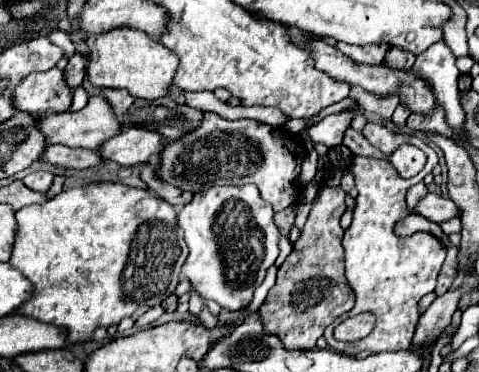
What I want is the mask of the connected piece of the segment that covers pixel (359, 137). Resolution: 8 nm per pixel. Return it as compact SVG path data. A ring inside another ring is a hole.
M347 128L345 132L345 138L343 138L343 144L353 152L353 154L363 154L363 156L377 156L381 158L381 152L375 150L365 138L361 132L355 132L353 128Z

